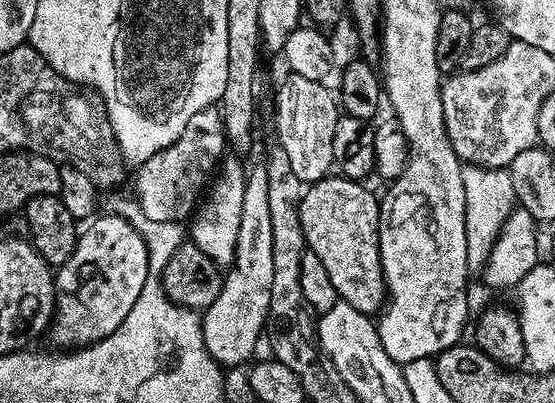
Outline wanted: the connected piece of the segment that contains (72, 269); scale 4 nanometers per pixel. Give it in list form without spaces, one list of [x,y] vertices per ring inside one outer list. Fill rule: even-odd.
[[[110,214],[111,216],[96,215],[94,219],[86,225],[87,229],[78,233],[75,241],[75,249],[73,254],[65,261],[64,264],[58,265],[57,271],[54,273],[55,278],[55,315],[49,329],[49,337],[56,344],[59,350],[78,350],[87,347],[89,344],[96,344],[98,340],[104,340],[109,334],[113,334],[113,330],[117,330],[117,326],[121,326],[121,322],[125,322],[125,314],[129,314],[129,310],[133,310],[133,302],[137,302],[137,298],[141,294],[141,290],[147,281],[147,267],[149,266],[149,258],[147,257],[147,247],[141,238],[141,234],[124,216],[118,214]]]

